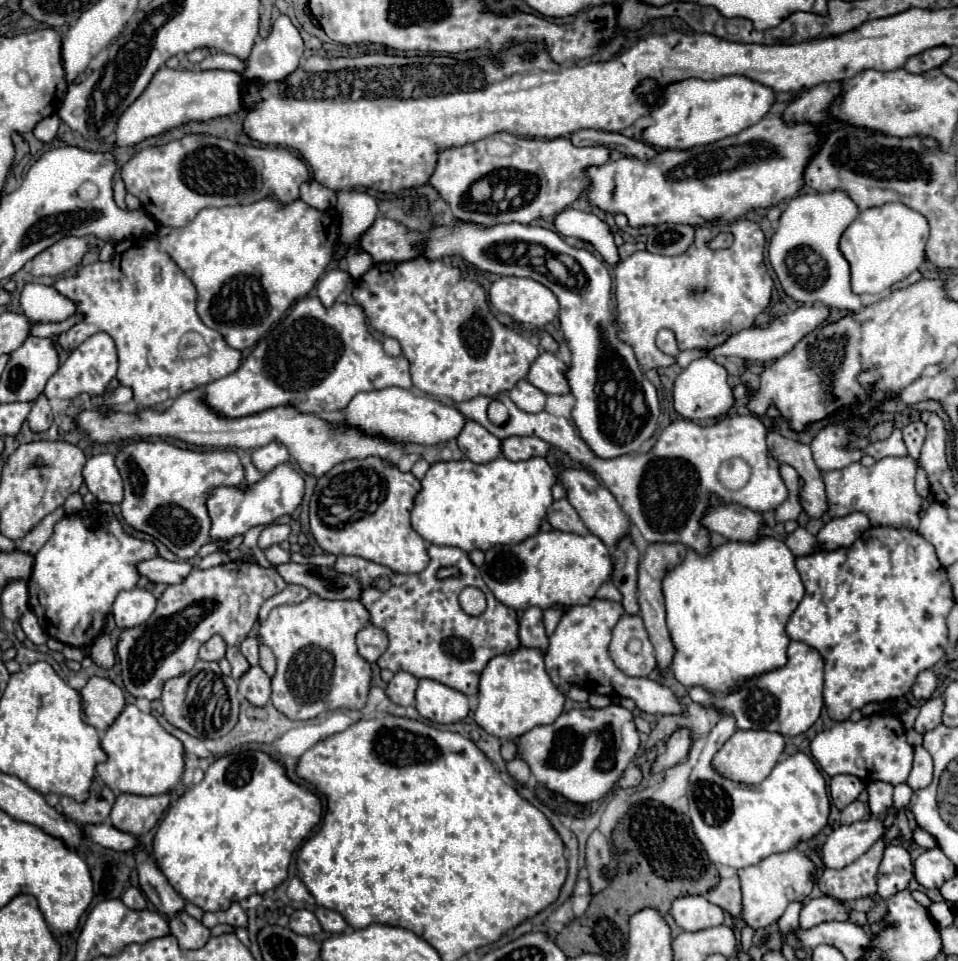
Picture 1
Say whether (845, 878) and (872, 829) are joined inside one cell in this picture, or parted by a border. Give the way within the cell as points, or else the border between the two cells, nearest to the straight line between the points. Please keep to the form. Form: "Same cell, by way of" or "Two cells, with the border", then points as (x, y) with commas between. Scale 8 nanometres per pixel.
Two cells, with the border (824, 868), (843, 869), (846, 865), (850, 865), (850, 863), (859, 859), (885, 834)

